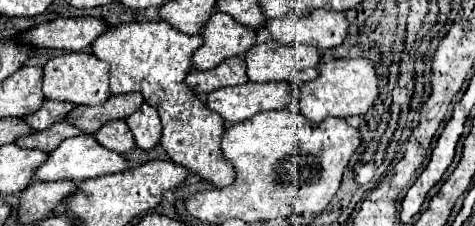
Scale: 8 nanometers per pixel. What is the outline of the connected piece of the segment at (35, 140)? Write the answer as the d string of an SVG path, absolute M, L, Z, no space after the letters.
M56 122L52 126L48 126L46 130L36 130L34 134L28 134L28 136L22 136L20 140L16 140L18 146L24 146L24 148L38 148L42 152L52 152L62 140L66 138L72 138L72 136L78 136L82 134L80 128L74 128L72 124L68 122Z

